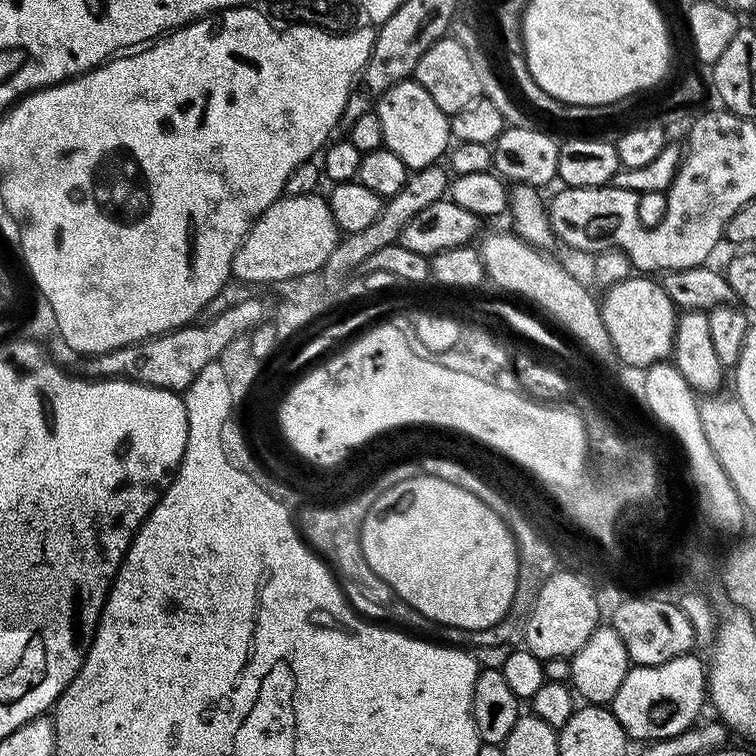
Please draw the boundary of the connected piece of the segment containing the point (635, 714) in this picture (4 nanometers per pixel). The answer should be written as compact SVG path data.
M695 653L680 655L658 666L635 665L622 680L610 707L629 739L639 742L666 740L677 736L693 723L706 704L707 669Z

